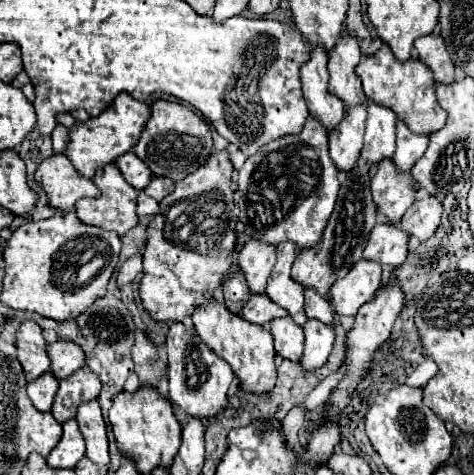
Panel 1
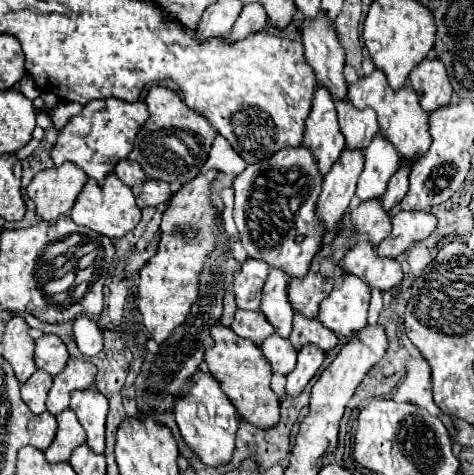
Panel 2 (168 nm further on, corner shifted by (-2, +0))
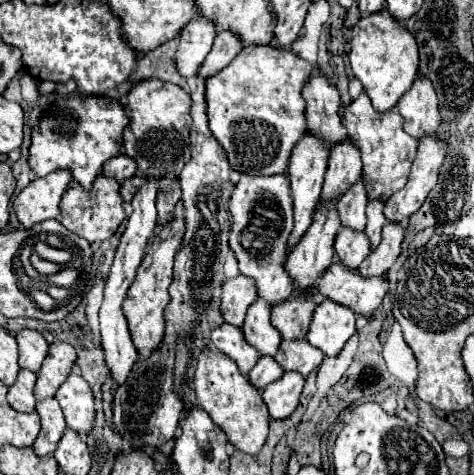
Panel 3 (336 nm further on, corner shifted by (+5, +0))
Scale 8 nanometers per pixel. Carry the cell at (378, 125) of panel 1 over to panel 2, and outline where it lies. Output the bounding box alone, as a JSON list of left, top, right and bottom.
[357,133,399,201]

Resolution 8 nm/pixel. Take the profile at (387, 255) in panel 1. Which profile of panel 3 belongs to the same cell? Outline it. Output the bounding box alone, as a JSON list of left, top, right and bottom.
[318,261,388,317]

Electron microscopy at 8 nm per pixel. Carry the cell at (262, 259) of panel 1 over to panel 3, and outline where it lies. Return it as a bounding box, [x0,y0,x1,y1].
[220,277,256,325]

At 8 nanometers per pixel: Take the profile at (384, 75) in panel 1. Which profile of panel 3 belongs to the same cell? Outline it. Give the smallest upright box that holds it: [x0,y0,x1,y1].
[342,93,418,201]

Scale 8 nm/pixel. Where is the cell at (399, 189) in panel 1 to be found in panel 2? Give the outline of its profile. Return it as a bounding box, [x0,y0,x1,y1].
[351,201,391,245]

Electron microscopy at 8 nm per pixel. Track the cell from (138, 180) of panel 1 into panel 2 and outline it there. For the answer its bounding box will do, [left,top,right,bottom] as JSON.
[115,159,147,187]

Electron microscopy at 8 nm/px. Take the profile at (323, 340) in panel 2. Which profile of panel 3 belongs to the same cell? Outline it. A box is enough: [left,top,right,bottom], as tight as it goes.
[274,339,324,377]

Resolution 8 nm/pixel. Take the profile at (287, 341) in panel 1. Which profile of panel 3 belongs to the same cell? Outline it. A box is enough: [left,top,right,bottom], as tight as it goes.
[248,357,282,389]

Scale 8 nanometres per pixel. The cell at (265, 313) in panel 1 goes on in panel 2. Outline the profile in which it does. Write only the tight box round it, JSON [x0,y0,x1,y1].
[231,309,273,345]

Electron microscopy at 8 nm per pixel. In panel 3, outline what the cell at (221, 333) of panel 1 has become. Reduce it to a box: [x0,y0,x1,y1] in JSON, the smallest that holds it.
[194,347,270,455]

